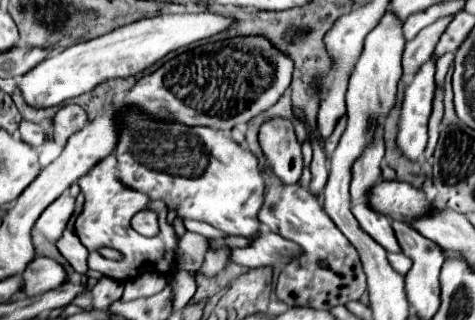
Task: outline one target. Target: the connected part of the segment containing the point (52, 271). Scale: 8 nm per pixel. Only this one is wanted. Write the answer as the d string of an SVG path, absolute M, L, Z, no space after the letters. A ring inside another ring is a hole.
M36 257L24 269L24 289L22 295L32 297L42 291L50 291L60 287L66 281L66 269L48 257Z

